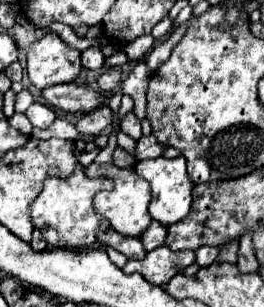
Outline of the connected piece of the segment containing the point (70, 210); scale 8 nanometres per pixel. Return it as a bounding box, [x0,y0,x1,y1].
[30,166,112,252]

